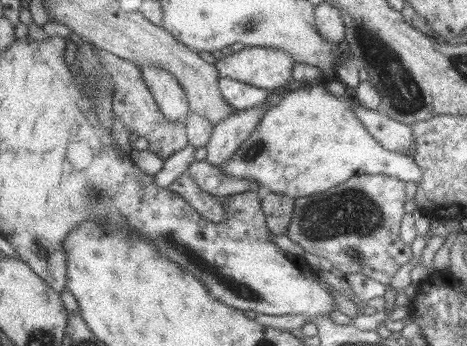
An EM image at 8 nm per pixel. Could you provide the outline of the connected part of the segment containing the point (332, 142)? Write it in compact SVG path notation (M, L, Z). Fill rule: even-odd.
M324 85L288 91L277 99L270 111L258 122L254 132L244 140L235 154L220 167L224 174L234 178L254 180L266 186L271 193L294 199L316 195L345 183L352 176L382 174L406 183L420 184L422 170L411 153L386 151L354 115L350 96L336 97Z

